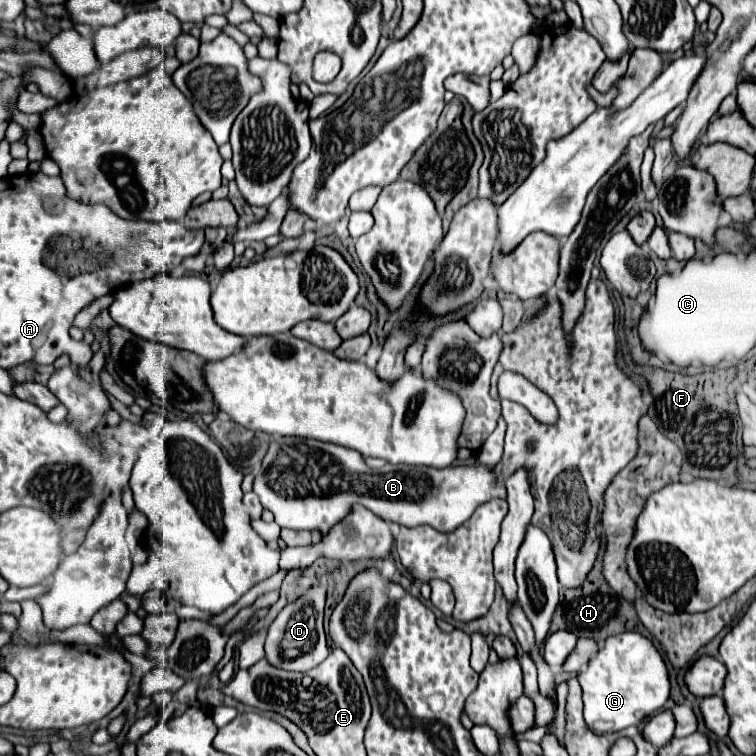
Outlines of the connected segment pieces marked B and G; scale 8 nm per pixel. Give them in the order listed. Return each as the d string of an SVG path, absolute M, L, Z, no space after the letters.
M275 437L271 441L261 471L255 477L253 491L259 495L261 505L275 515L275 523L279 523L279 527L307 529L307 531L319 529L323 535L351 511L353 503L365 505L385 521L393 521L405 527L431 525L437 531L449 533L455 531L459 525L463 525L479 505L495 497L499 499L507 497L505 481L501 479L501 471L497 467L489 469L481 463L473 463L467 467L449 465L447 469L413 467L413 465L383 465L381 469L369 469L363 457L353 449L315 441L315 439L307 441L301 437Z
M621 633L615 637L609 637L605 641L605 645L597 651L597 655L589 661L587 671L577 675L581 691L583 691L583 713L585 713L585 723L587 727L595 733L595 735L607 735L607 733L615 733L621 731L629 725L639 725L645 717L653 715L655 711L659 711L665 701L669 699L669 675L667 675L667 667L659 655L659 651L653 647L653 643L639 635L639 633Z

